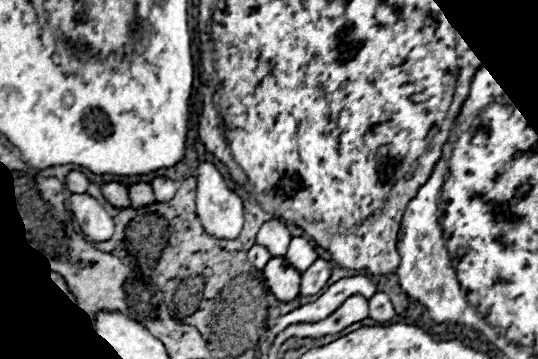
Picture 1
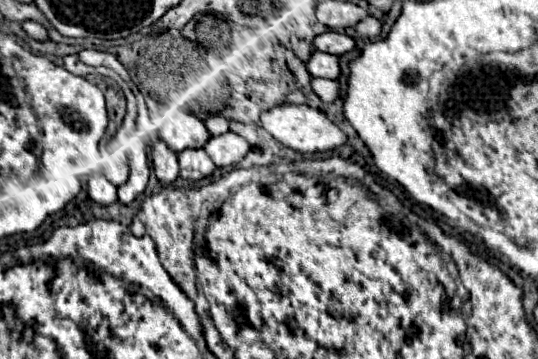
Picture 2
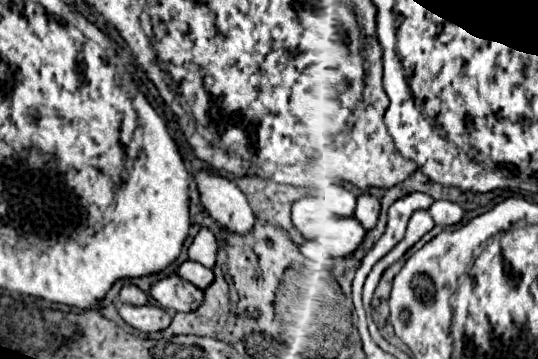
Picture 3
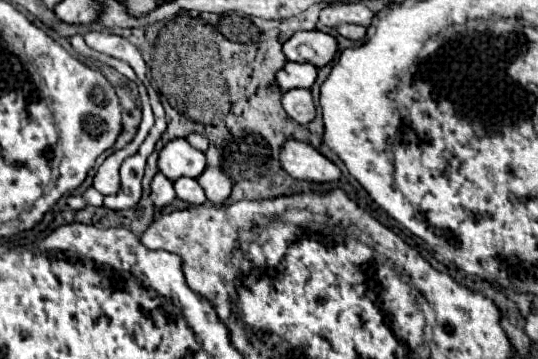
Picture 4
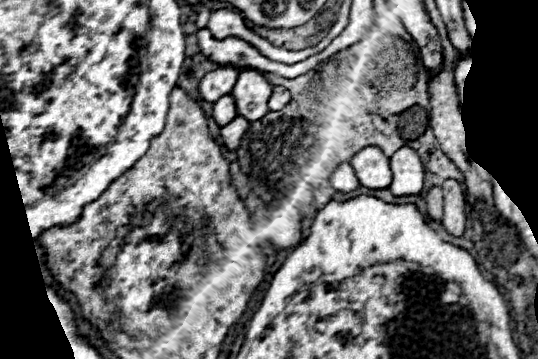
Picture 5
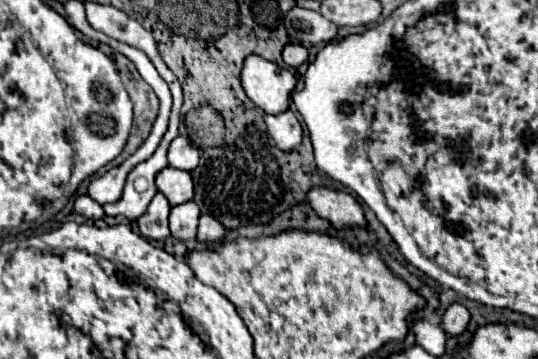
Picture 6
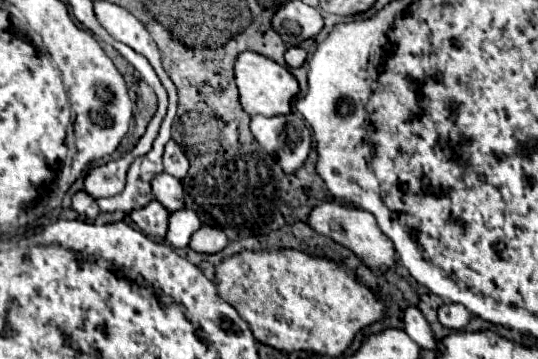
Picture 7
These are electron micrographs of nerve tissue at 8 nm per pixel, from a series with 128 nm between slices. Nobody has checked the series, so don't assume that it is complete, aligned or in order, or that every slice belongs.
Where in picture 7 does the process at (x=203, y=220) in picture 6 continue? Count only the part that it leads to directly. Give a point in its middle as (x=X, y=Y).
(x=208, y=240)

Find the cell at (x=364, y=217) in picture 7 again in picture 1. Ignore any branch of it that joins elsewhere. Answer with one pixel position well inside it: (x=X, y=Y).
(x=220, y=208)

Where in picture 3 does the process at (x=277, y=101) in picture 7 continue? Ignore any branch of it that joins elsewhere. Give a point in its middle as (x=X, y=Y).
(x=198, y=275)

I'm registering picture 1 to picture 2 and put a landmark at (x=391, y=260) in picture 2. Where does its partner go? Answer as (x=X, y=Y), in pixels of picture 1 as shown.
(x=265, y=35)

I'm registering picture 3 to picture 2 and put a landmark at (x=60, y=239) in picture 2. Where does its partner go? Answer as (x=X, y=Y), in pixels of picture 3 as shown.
(x=499, y=184)

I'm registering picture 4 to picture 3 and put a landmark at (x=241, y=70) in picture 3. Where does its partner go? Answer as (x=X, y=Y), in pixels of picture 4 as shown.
(x=336, y=277)

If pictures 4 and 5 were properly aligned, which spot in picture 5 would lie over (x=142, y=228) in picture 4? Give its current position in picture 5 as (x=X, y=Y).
(x=187, y=74)

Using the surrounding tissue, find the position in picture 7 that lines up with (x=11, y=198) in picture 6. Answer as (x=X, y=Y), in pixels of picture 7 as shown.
(x=5, y=192)

